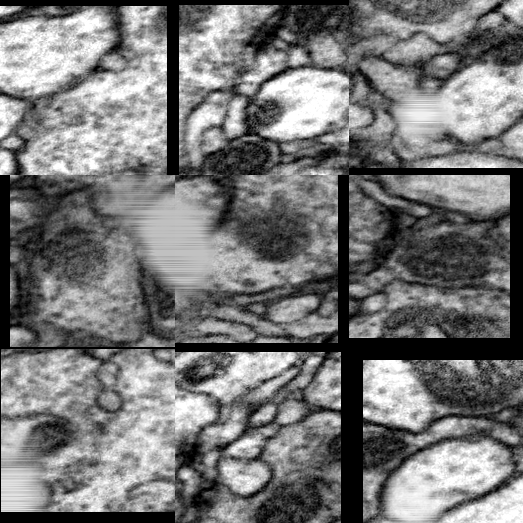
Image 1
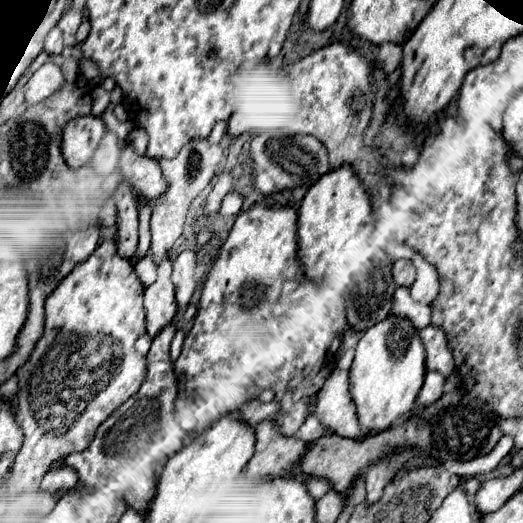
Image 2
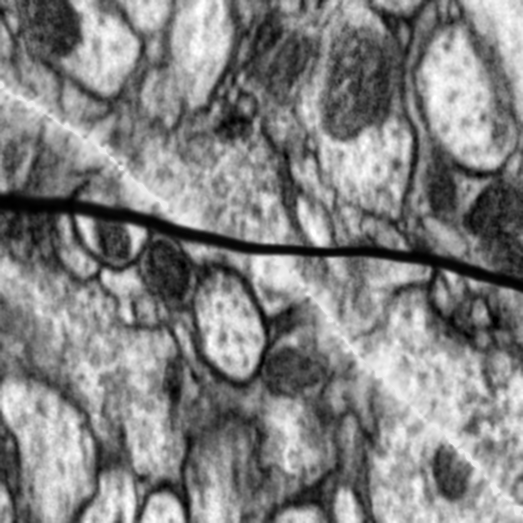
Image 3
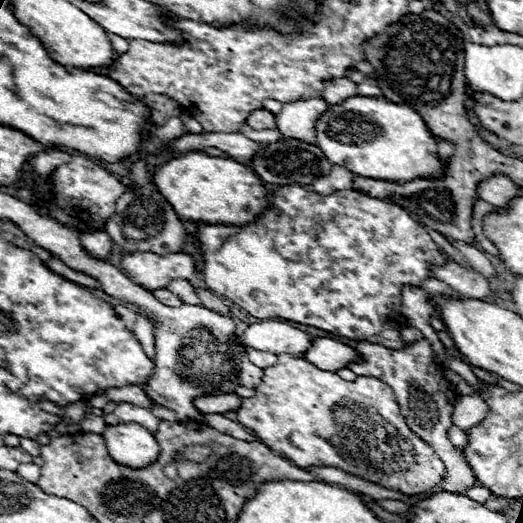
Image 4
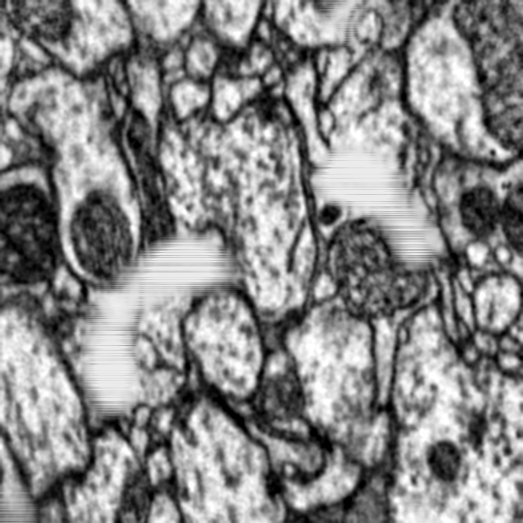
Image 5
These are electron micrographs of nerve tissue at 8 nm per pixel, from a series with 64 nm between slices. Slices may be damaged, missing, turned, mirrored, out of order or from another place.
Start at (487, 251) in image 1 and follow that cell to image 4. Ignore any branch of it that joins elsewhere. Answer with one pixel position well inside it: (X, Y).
(412, 374)

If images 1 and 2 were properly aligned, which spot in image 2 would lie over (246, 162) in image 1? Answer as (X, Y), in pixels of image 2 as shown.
(366, 294)

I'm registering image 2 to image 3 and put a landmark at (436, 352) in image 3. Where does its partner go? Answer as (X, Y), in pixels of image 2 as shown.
(156, 88)

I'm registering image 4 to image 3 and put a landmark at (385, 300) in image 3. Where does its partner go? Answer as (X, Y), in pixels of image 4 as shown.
(154, 347)

